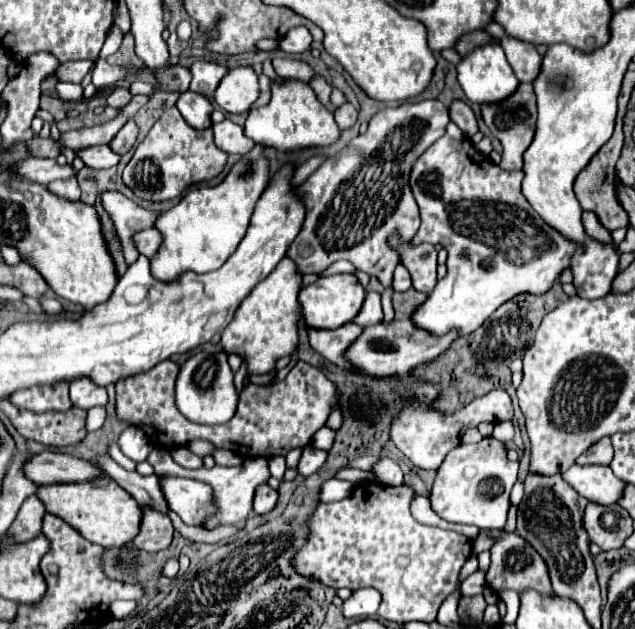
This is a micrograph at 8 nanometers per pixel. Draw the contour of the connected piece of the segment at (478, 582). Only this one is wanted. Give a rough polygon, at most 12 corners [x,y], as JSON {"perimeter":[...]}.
{"perimeter":[[474,572],[462,582],[462,596],[482,594],[484,572]]}

